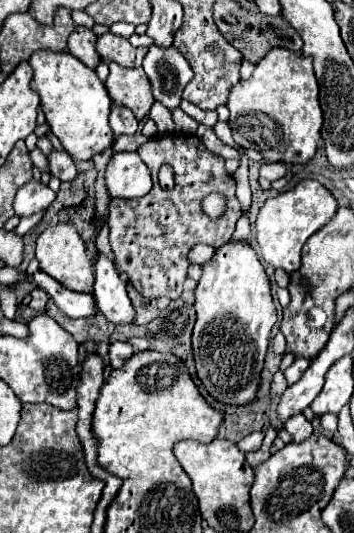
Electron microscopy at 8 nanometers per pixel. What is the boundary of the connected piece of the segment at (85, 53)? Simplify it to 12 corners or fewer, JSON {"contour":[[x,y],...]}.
{"contour":[[77,26],[69,36],[69,52],[85,66],[97,68],[97,36]]}

